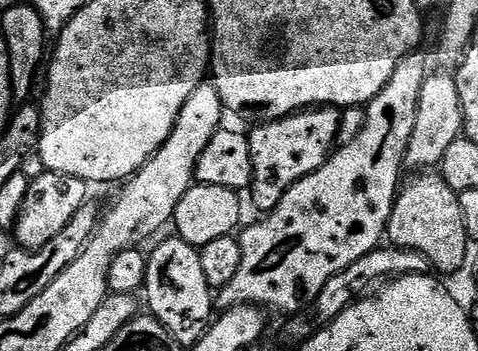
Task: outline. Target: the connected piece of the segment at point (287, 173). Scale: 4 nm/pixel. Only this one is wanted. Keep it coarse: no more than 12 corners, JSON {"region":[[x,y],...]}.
{"region":[[335,108],[249,132],[258,213],[325,165],[338,141]]}

